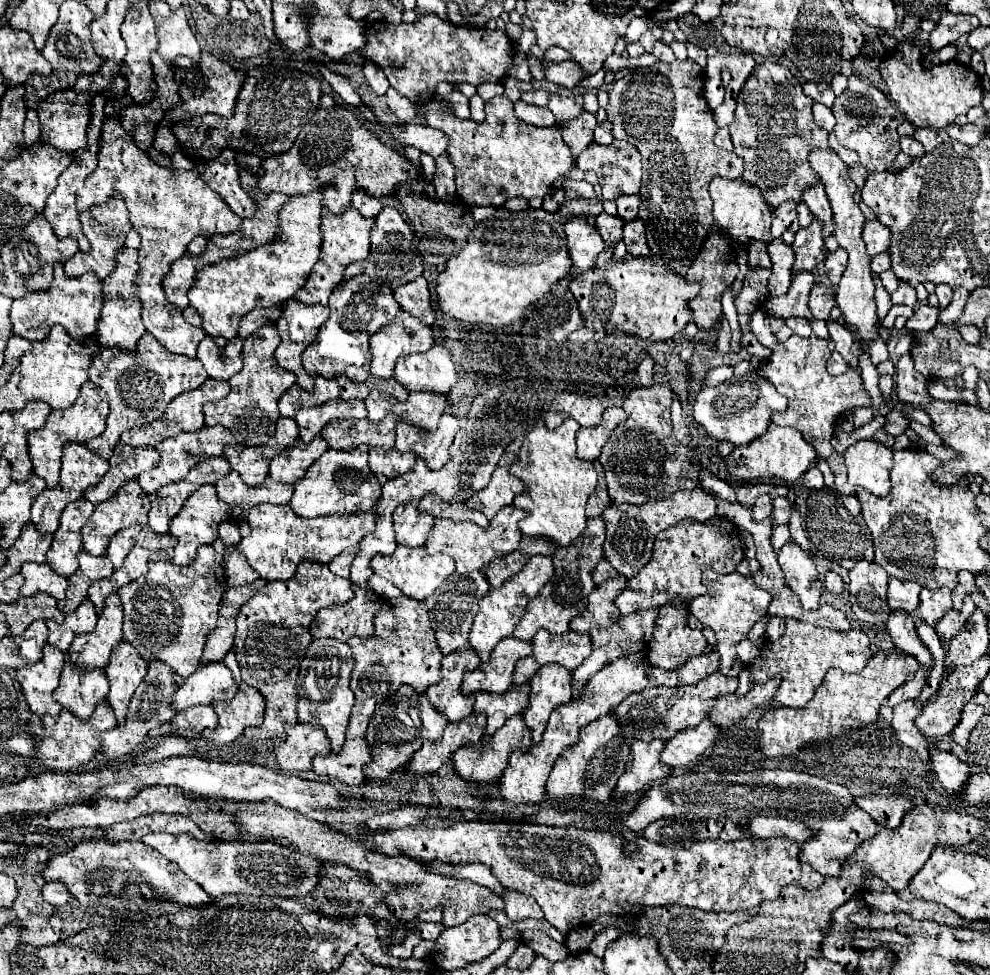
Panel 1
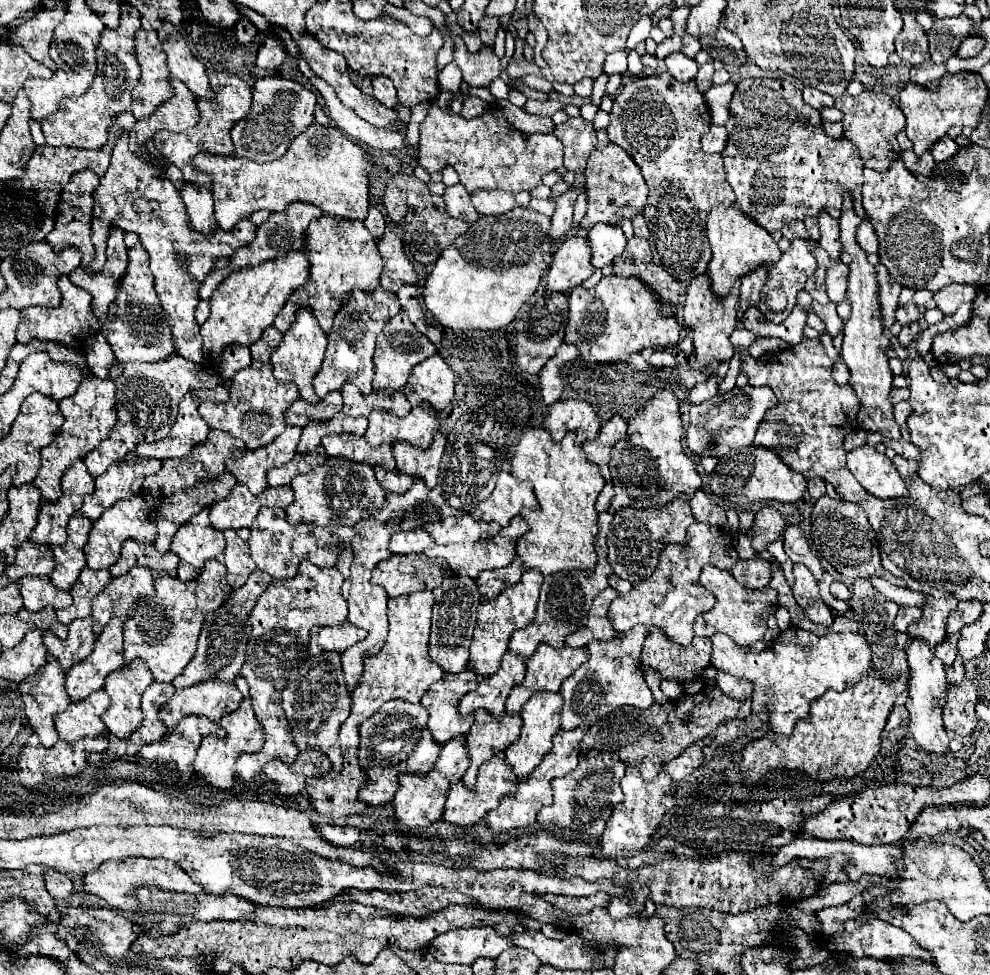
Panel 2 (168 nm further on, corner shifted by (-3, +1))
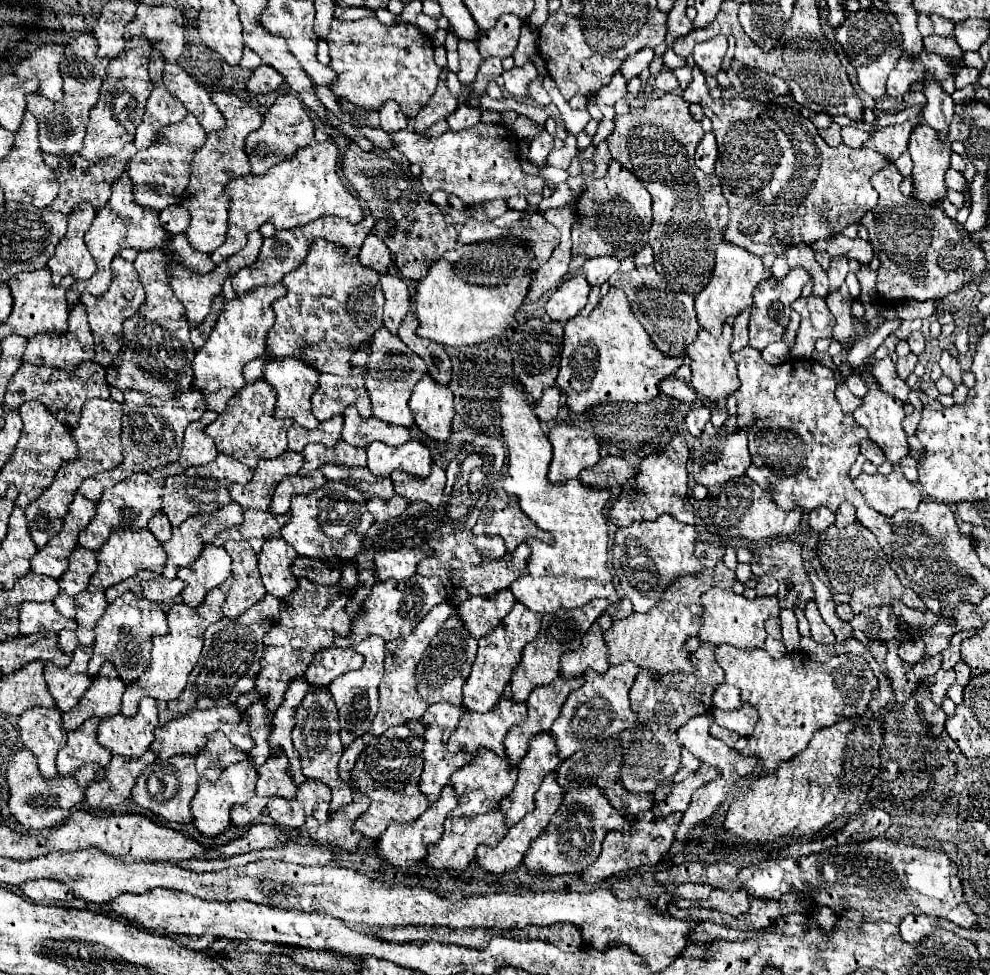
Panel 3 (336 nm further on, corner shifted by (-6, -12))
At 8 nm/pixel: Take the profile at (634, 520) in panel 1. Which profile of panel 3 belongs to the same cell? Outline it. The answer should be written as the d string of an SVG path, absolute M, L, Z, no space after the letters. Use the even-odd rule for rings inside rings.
M661 515L655 521L637 521L629 527L617 529L613 537L613 569L625 597L631 599L633 609L645 613L659 599L663 589L679 575L701 573L703 565L695 557L697 531L691 525L675 521L671 515ZM657 567L657 569L655 569ZM655 571L659 577L655 577Z

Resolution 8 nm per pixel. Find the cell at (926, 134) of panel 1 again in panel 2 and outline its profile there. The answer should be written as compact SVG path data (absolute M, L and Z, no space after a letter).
M944 136L944 140L940 144L936 144L936 148L930 154L934 156L936 162L946 162L948 158L954 158L958 154L958 144L952 138Z

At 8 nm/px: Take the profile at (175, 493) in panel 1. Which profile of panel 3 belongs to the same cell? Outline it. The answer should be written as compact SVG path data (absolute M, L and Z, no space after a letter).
M231 501L225 509L217 509L209 515L195 515L183 521L183 525L173 527L173 535L163 543L167 553L167 565L171 567L187 567L195 561L203 549L203 545L211 543L213 537L229 527L243 523L243 507Z

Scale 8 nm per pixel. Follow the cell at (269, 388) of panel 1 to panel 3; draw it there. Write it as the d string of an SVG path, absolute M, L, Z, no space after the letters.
M259 379L235 393L227 409L217 417L217 421L207 425L205 433L215 439L215 445L221 453L233 455L249 469L255 469L261 459L275 459L283 451L287 451L287 427L291 427L293 423L289 419L275 417L275 401L275 389L267 385L267 381Z

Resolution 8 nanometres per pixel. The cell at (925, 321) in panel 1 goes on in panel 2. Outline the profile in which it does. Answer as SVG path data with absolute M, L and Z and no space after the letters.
M908 324L908 326L902 328L902 332L898 336L898 342L900 342L902 348L908 348L916 340L916 336L918 336L918 324Z

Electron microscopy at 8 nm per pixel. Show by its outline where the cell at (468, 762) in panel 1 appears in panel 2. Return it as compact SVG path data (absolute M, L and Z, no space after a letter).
M496 756L496 760L488 760L488 764L480 766L478 772L478 784L476 784L476 792L468 792L468 788L464 788L462 782L452 786L452 792L448 792L448 800L446 800L446 810L442 820L446 824L454 824L458 828L472 828L476 826L492 808L496 808L500 804L500 798L504 796L512 796L518 788L518 780L516 776L512 776L512 770L504 764L504 756Z

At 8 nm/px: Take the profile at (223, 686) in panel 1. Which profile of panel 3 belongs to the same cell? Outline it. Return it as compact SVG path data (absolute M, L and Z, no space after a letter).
M231 705L231 707L215 707L215 709L205 709L205 711L193 709L187 717L171 719L163 725L157 725L155 741L151 743L151 749L161 759L169 759L169 757L181 755L181 753L197 753L197 749L201 749L207 743L207 735L215 733L215 731L223 731L227 735L227 739L243 751L249 751L253 747L253 739L249 737L249 727L247 727L245 715L237 709L237 705Z

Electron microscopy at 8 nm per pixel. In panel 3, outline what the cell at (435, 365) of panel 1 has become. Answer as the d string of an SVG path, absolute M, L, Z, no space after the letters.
M429 373L415 385L409 397L415 425L431 439L445 441L451 433L453 419L453 393L447 385L435 383Z

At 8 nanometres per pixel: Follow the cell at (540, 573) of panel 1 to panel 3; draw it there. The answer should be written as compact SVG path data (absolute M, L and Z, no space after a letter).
M515 603L511 613L487 637L479 639L477 659L473 663L471 675L467 677L467 681L463 685L463 705L467 709L487 713L489 709L493 709L497 705L505 685L511 681L511 671L515 669L515 665L521 659L523 647L535 639L535 635L539 633L539 627L541 627L541 615L531 613L531 611L523 609L523 605Z

